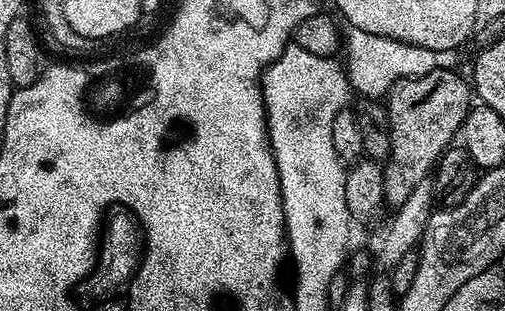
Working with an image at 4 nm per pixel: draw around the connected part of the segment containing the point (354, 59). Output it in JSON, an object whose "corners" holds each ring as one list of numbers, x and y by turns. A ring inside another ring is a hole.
{"corners":[[349,27,342,36,342,56,346,61,351,91,361,92,359,94,361,97,375,101,387,97,388,91,400,80,425,76,436,68,455,69,456,55,453,50,426,50,422,46,398,42,394,38,366,34,366,30,354,27]]}

